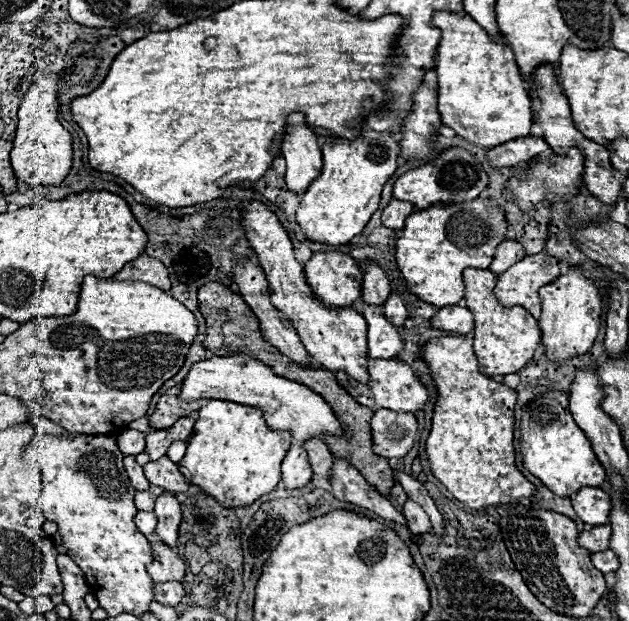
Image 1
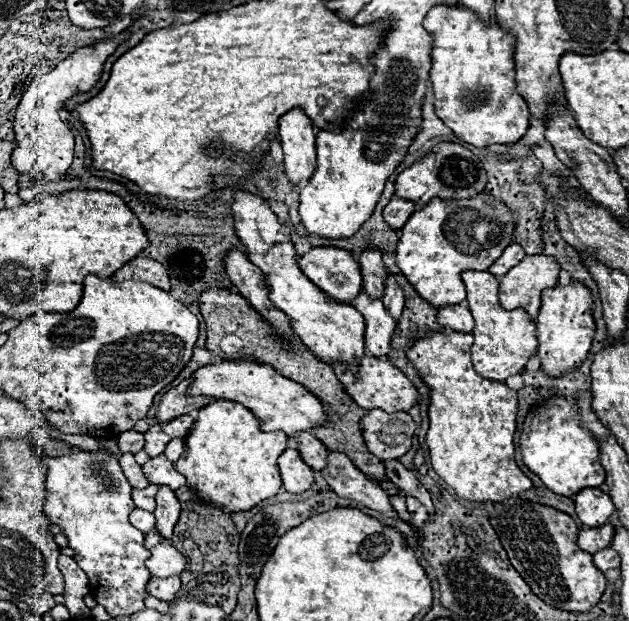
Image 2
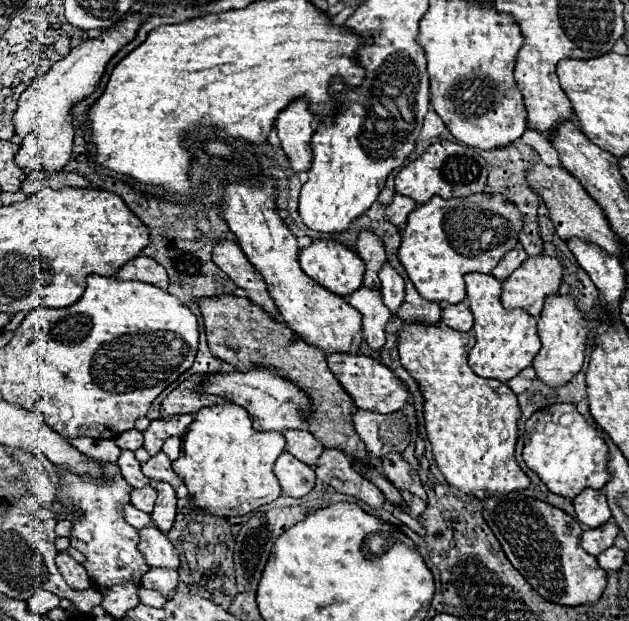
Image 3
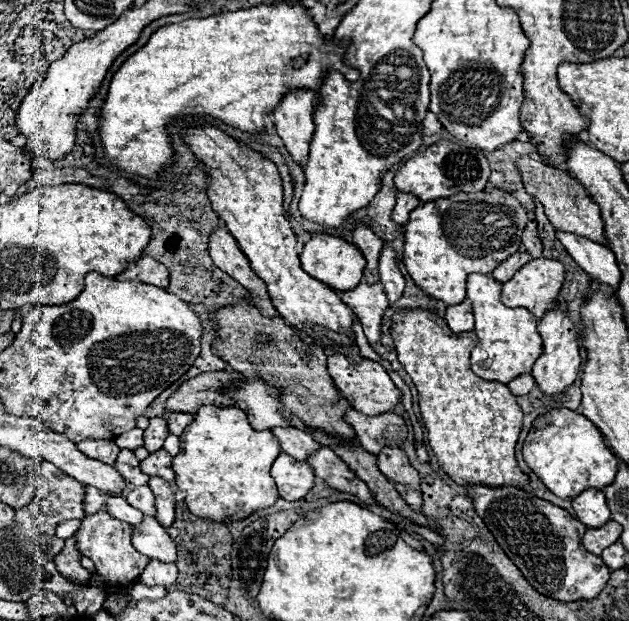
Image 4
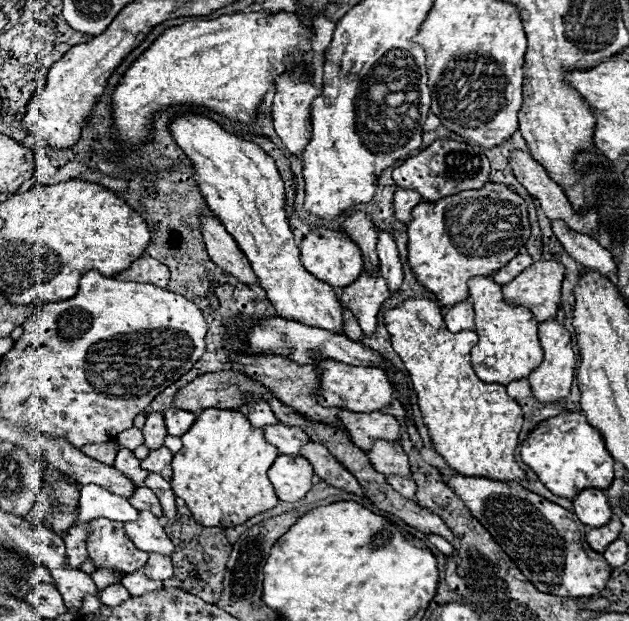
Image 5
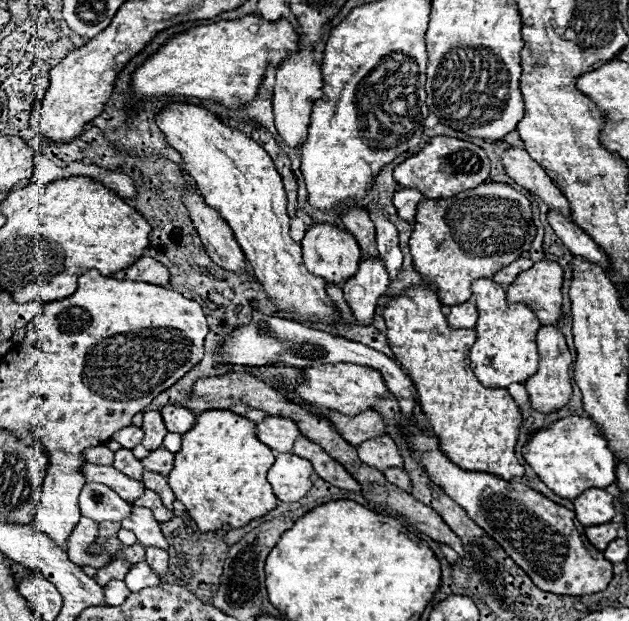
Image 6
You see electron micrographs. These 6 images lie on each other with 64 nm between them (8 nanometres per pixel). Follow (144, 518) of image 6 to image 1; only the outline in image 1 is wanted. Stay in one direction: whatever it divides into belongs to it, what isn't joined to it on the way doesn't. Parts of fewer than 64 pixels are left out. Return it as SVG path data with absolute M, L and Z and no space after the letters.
M152 542L154 562L148 566L148 574L154 582L182 582L186 574L184 560L162 542Z

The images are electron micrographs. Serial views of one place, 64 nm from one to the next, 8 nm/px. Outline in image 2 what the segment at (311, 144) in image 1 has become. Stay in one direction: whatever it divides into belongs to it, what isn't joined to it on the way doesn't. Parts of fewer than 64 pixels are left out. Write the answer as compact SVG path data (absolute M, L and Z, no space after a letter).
M300 108L290 110L290 114L284 114L284 118L280 118L280 132L278 134L280 134L282 150L284 150L286 176L294 186L302 186L316 172L316 134L314 134L312 122Z

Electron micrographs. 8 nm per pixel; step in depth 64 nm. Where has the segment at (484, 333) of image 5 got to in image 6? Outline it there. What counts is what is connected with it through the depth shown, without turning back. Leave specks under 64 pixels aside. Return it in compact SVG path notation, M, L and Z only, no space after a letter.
M518 258L516 262L496 272L492 280L480 278L472 284L472 296L478 308L478 322L476 322L478 340L470 350L470 360L472 360L472 370L476 378L484 386L508 388L514 382L526 382L526 378L538 370L540 356L536 346L536 332L540 330L540 322L526 304L510 304L502 288L502 286L508 286L520 272L532 266L534 262L530 258Z

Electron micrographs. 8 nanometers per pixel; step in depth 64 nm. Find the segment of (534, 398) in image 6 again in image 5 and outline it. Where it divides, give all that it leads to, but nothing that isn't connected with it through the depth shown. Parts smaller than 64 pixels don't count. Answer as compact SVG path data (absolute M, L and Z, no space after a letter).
M550 318L550 320L544 320L538 324L538 338L544 348L544 358L542 358L540 366L528 376L528 380L530 380L534 396L540 402L556 402L556 400L566 398L572 388L574 370L576 370L576 354L572 348L572 338L570 338L570 332L566 330L566 326L562 326L556 318Z

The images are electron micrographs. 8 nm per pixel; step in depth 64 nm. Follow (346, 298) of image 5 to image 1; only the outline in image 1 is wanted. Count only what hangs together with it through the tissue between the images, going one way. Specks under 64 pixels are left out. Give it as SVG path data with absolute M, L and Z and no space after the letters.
M362 304L360 310L368 322L368 356L376 360L396 360L402 352L402 338L384 318L384 310L366 304Z

